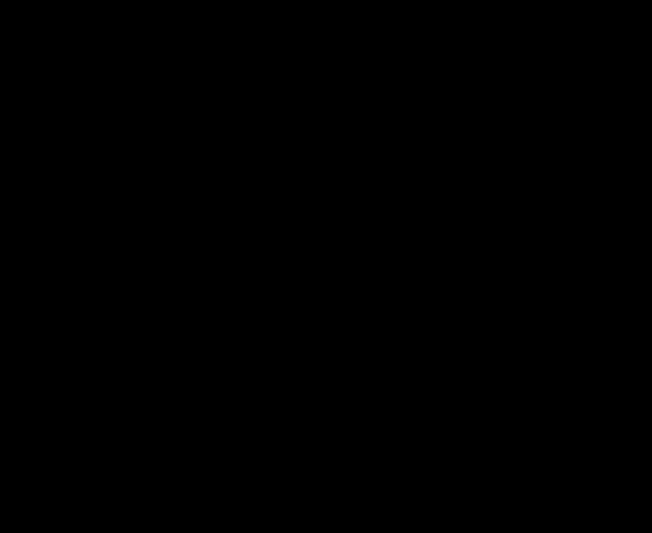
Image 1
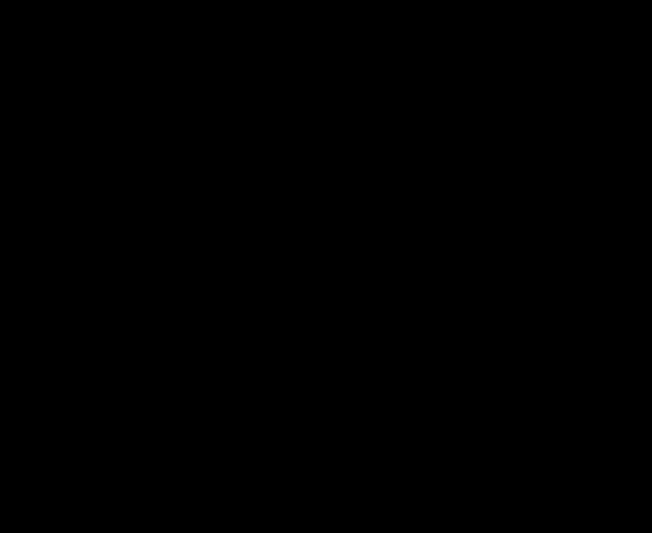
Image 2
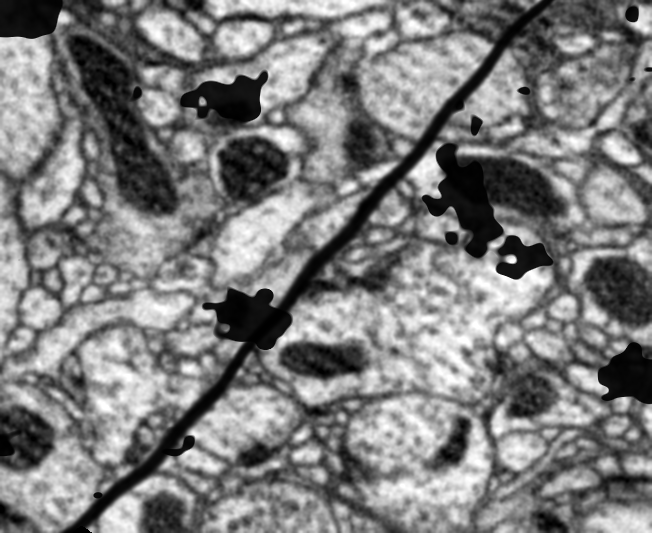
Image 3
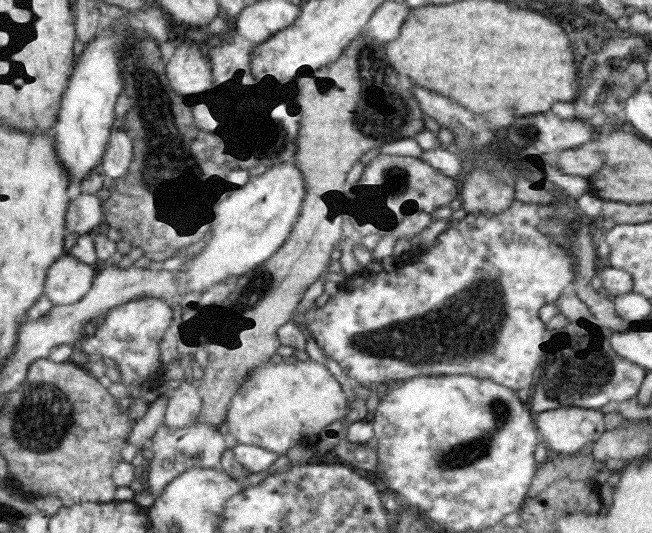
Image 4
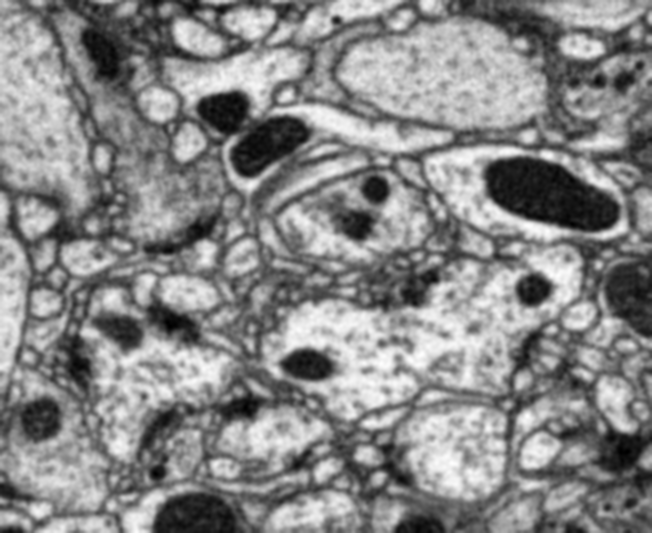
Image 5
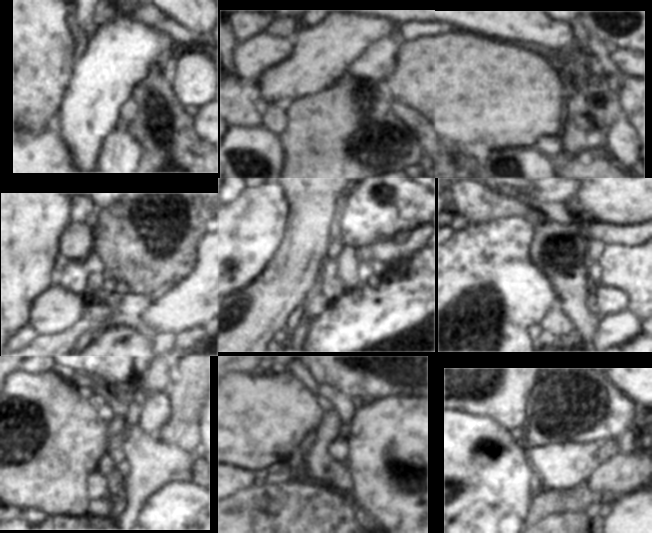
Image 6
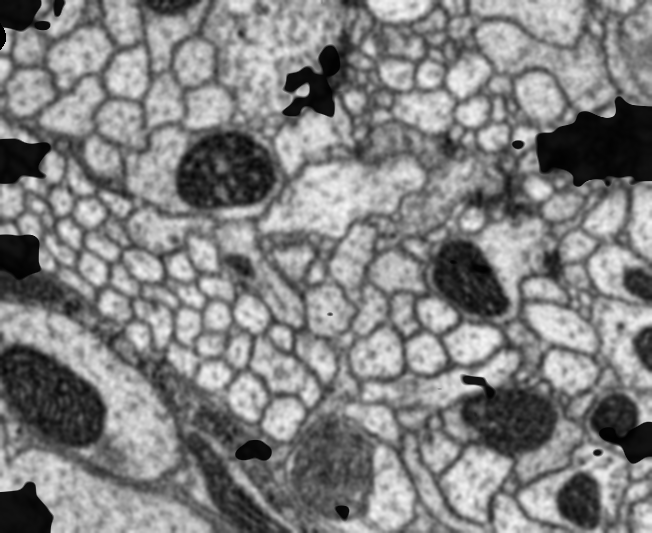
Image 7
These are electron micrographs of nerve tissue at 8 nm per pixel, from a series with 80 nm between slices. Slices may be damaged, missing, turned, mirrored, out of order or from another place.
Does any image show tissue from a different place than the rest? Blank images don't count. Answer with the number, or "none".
7

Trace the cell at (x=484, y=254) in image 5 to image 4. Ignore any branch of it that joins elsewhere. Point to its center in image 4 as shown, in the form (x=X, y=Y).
(x=481, y=193)

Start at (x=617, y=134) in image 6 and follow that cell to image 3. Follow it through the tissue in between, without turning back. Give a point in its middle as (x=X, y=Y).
(x=612, y=145)

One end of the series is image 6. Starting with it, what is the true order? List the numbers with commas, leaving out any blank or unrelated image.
6, 4, 3, 5

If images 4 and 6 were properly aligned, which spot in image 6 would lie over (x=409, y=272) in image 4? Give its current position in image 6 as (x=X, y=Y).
(x=396, y=289)

